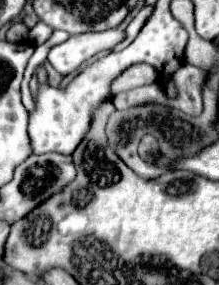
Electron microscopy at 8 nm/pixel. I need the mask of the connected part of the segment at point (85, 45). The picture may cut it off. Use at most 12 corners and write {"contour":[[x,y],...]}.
{"contour":[[124,31],[72,35],[48,61],[68,75],[96,53],[110,51]]}

